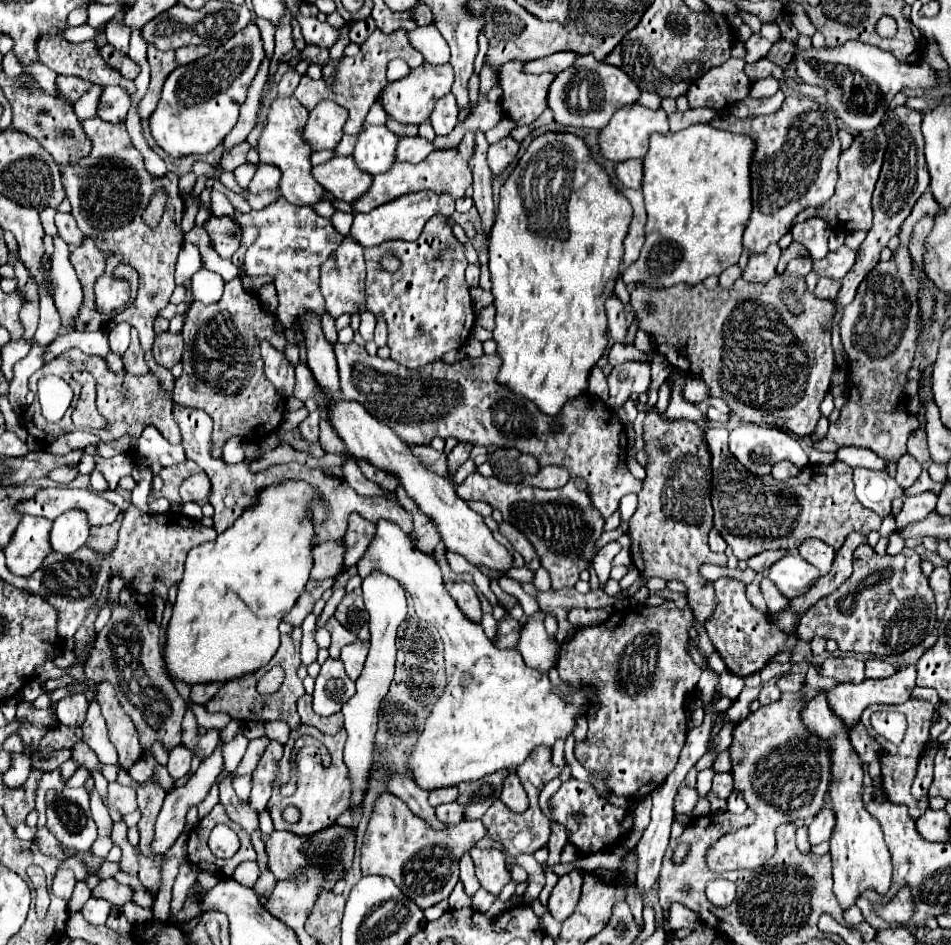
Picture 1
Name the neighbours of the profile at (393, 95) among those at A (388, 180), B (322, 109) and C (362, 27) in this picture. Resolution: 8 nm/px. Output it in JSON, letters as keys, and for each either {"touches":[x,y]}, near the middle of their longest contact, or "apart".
{"A":"apart","B":"apart","C":"apart"}

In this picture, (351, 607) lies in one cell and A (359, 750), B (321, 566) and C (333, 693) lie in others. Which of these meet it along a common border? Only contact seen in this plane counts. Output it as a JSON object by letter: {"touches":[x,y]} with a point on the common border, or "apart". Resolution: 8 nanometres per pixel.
{"A":{"touches":[366,613]},"B":"apart","C":"apart"}

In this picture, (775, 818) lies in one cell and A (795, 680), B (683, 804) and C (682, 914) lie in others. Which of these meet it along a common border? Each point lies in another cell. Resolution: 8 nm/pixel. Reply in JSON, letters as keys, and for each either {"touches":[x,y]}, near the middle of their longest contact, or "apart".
{"A":{"touches":[791,692]},"B":"apart","C":"apart"}

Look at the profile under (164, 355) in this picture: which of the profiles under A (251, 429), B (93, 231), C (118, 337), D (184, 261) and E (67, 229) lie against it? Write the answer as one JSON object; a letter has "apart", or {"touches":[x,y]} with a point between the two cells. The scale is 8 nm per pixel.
{"A":{"touches":[184,345]},"B":{"touches":[154,358]},"C":"apart","D":"apart","E":"apart"}

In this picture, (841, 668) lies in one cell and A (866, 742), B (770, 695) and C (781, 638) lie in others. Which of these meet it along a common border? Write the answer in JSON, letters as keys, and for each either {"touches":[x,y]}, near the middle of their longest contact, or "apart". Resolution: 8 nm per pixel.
{"A":"apart","B":"apart","C":"apart"}

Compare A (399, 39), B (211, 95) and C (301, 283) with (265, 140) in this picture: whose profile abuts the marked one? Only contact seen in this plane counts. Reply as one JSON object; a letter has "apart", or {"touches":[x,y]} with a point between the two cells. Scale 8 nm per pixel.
{"A":{"touches":[301,103]},"B":"apart","C":{"touches":[293,203]}}

